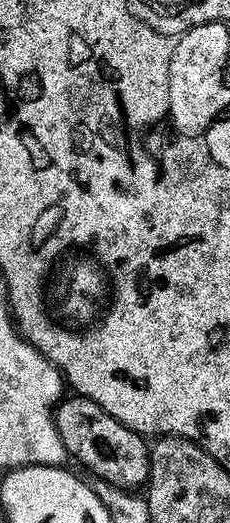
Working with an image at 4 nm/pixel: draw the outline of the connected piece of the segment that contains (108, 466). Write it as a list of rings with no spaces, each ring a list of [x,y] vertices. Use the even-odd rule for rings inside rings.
[[[66,396],[54,407],[52,413],[56,432],[60,432],[60,440],[67,455],[74,457],[75,454],[97,479],[125,488],[141,487],[149,479],[147,439],[132,428],[120,424],[120,420],[108,416],[100,404],[81,396]]]

